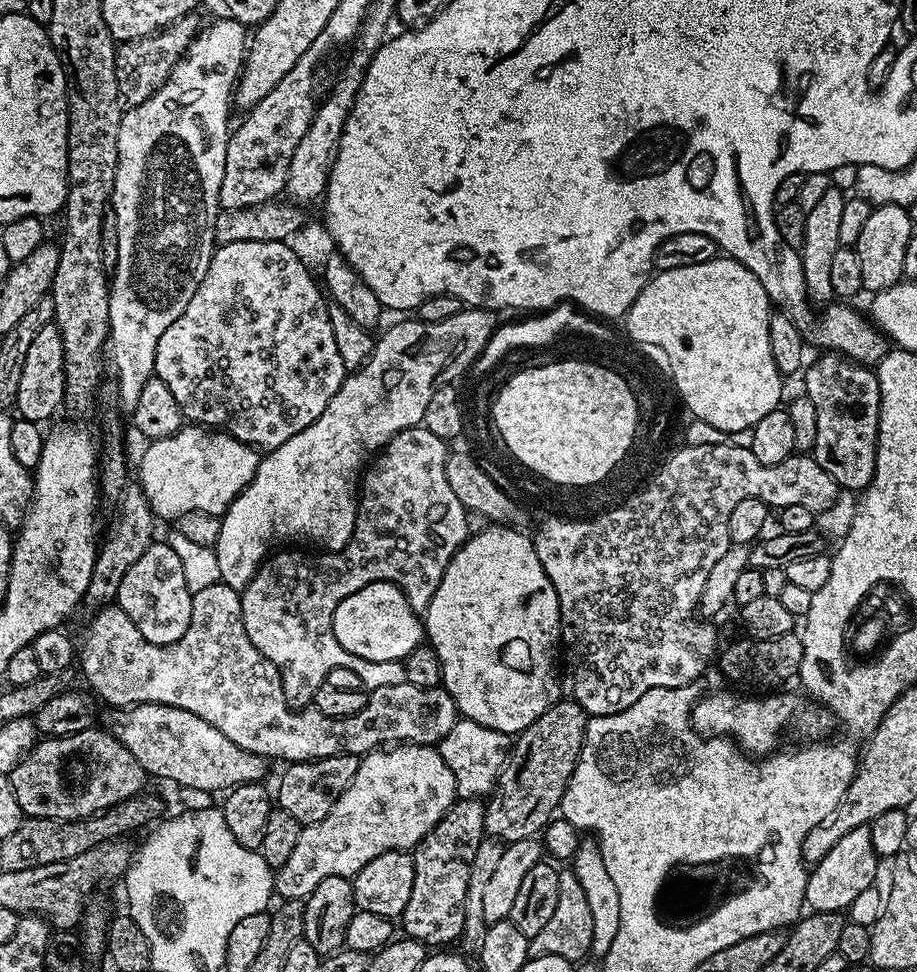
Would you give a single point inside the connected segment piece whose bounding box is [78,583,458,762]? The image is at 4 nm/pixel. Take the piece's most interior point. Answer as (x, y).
(214, 671)

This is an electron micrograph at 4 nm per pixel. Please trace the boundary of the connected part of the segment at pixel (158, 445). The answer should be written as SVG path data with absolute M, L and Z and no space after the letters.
M185 426L170 438L153 440L140 460L138 483L161 521L175 522L182 514L205 512L221 517L242 494L258 470L262 456L229 432L207 426Z

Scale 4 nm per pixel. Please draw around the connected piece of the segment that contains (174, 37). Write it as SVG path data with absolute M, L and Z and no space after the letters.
M189 14L178 18L170 26L160 32L143 36L137 40L126 40L116 45L116 73L118 74L118 90L123 103L135 106L146 102L166 82L166 78L174 70L174 66L184 56L184 51L194 42L199 34L202 21L199 15Z

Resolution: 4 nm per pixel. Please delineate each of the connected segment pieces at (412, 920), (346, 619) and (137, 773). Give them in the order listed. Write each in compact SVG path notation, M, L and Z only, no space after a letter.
M473 798L471 800L457 799L451 810L444 815L434 826L434 830L430 830L422 837L419 844L416 845L412 852L412 861L414 862L414 890L410 893L410 902L406 902L406 910L402 917L404 923L403 935L410 940L418 940L425 946L448 946L451 940L459 941L464 934L464 919L466 918L466 890L470 886L470 862L474 862L474 854L478 854L478 846L480 841L485 839L486 833L484 830L484 814L486 804L483 799Z
M388 580L370 582L370 586L362 586L362 590L350 594L350 598L342 598L338 610L334 610L332 629L334 638L338 638L350 654L370 662L402 662L426 640L421 613L415 612L404 591Z
M93 726L78 734L41 739L36 747L31 748L21 758L18 766L14 766L14 770L10 773L14 798L18 798L18 806L25 817L37 816L58 820L86 819L145 791L146 773L138 758L134 758L134 754L130 754L130 750L118 738L114 738L111 732L103 727L100 728Z

